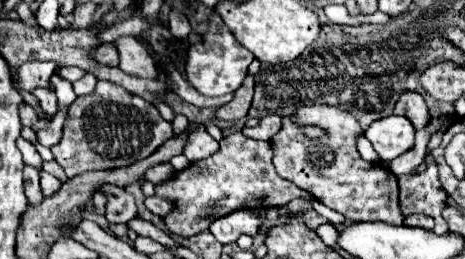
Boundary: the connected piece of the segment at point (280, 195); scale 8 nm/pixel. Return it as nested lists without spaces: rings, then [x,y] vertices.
[[[234,132],[222,138],[222,146],[210,158],[192,162],[186,170],[176,172],[170,180],[156,186],[158,196],[168,196],[174,200],[174,212],[164,218],[172,234],[190,238],[210,228],[210,224],[234,210],[252,210],[252,208],[280,208],[288,202],[302,198],[312,200],[312,194],[282,180],[274,172],[272,148],[268,142],[254,140],[242,132]]]

